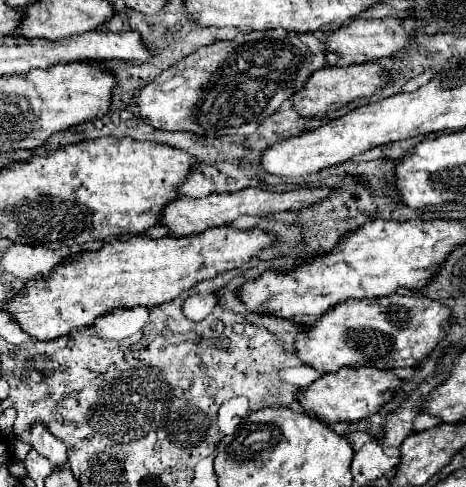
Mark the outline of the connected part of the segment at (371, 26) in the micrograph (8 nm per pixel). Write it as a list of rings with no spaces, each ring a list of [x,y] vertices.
[[[356,18],[348,26],[342,26],[340,30],[334,30],[330,36],[326,36],[324,40],[326,62],[330,66],[350,66],[350,64],[360,64],[360,62],[370,62],[374,58],[394,56],[408,42],[412,42],[412,36],[400,26],[400,20],[396,18],[384,18],[384,20]]]

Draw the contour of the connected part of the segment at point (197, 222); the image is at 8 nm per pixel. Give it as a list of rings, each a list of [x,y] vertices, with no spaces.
[[[244,188],[240,192],[222,192],[222,194],[210,194],[204,198],[186,198],[180,196],[164,206],[160,212],[160,226],[170,230],[170,236],[190,236],[204,232],[214,226],[222,226],[238,216],[260,216],[260,214],[276,214],[276,212],[296,212],[300,208],[306,208],[322,198],[328,196],[328,188],[298,188],[290,192],[268,192],[260,188]]]

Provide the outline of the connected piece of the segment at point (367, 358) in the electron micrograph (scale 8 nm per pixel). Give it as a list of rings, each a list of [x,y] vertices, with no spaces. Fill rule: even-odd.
[[[390,294],[384,298],[362,298],[362,300],[348,300],[340,302],[340,306],[334,306],[332,310],[324,312],[318,320],[314,320],[310,326],[300,330],[294,338],[294,354],[310,368],[316,368],[320,372],[334,372],[342,366],[376,366],[380,370],[390,368],[406,368],[416,366],[430,350],[438,344],[438,340],[448,330],[448,308],[442,306],[436,300],[424,298],[424,296],[408,296],[408,294]]]

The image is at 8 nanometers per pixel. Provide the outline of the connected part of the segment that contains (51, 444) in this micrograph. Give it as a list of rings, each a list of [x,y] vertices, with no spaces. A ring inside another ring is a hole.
[[[34,422],[30,444],[32,444],[32,448],[34,448],[40,456],[48,458],[48,460],[52,462],[52,466],[58,466],[58,468],[60,468],[60,466],[64,466],[64,464],[68,462],[68,460],[66,460],[66,446],[64,446],[58,438],[54,438],[54,436],[44,428],[42,422]]]

